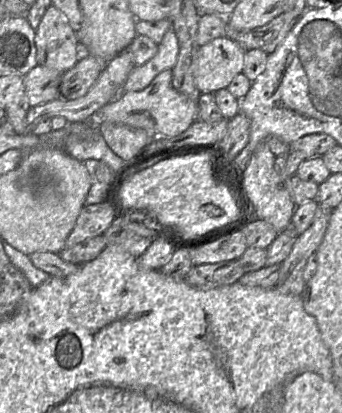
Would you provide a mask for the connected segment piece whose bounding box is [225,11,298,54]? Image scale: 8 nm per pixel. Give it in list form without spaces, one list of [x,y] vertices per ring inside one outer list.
[[[287,11],[250,31],[234,31],[226,25],[225,36],[236,41],[246,51],[260,49],[270,54],[284,40],[297,20],[297,13]]]

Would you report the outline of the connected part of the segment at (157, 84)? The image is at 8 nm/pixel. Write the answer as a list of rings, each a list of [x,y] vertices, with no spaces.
[[[168,69],[159,73],[146,88],[119,94],[113,101],[98,109],[89,119],[90,122],[79,124],[99,126],[104,122],[110,122],[152,131],[155,138],[175,137],[197,120],[197,112],[198,102],[190,100],[174,89],[172,69]]]

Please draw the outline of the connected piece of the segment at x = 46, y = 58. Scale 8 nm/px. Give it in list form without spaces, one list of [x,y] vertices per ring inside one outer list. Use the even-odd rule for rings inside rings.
[[[50,5],[35,30],[37,65],[64,73],[71,69],[83,54],[75,26],[54,5]]]

